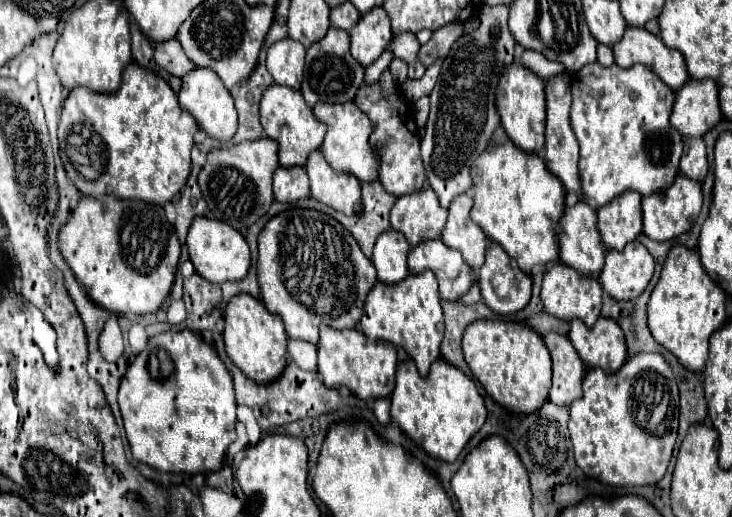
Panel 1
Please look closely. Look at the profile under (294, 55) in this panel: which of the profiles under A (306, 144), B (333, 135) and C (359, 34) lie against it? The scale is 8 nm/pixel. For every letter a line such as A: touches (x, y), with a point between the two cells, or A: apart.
A: touches (286, 86)
B: apart
C: apart

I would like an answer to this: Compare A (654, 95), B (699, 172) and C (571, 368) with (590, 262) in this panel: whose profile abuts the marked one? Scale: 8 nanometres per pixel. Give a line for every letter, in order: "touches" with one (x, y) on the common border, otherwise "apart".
A: touches (588, 202)
B: apart
C: apart

